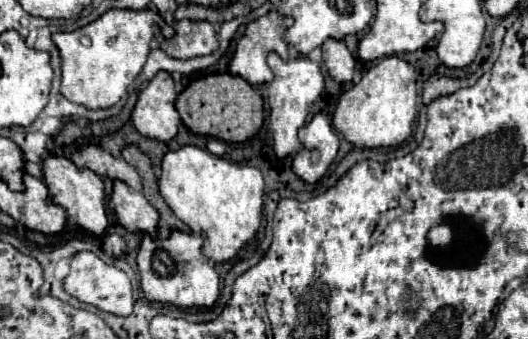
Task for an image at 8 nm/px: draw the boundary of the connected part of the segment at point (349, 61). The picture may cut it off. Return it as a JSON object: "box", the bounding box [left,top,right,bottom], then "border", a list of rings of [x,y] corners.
{"box":[323,39,355,83],"border":[[[327,39],[323,43],[323,63],[327,73],[337,83],[349,83],[355,73],[355,59],[341,41]]]}

